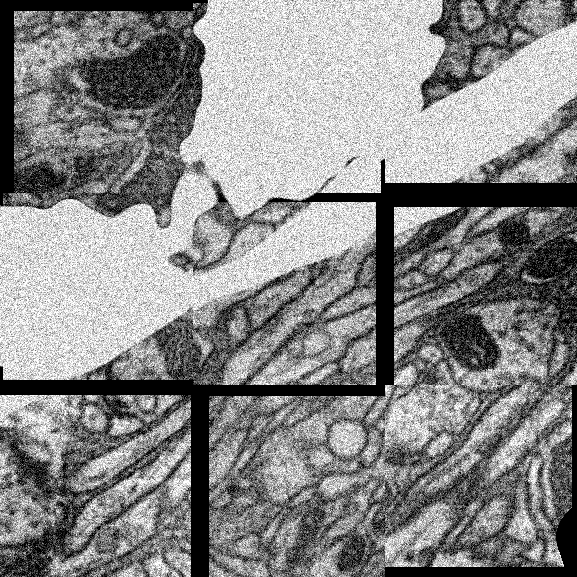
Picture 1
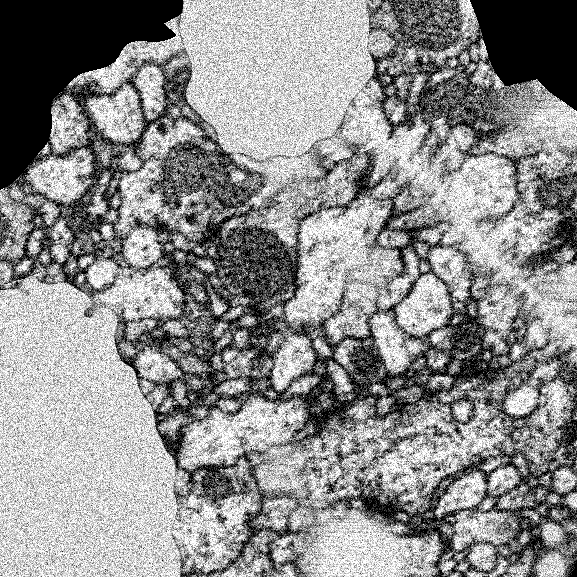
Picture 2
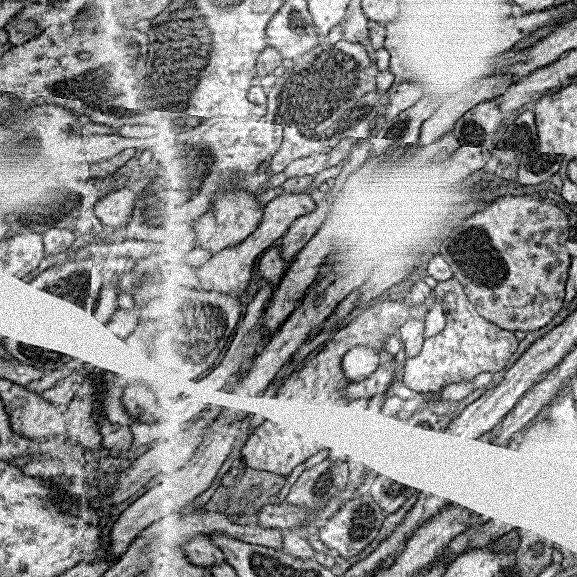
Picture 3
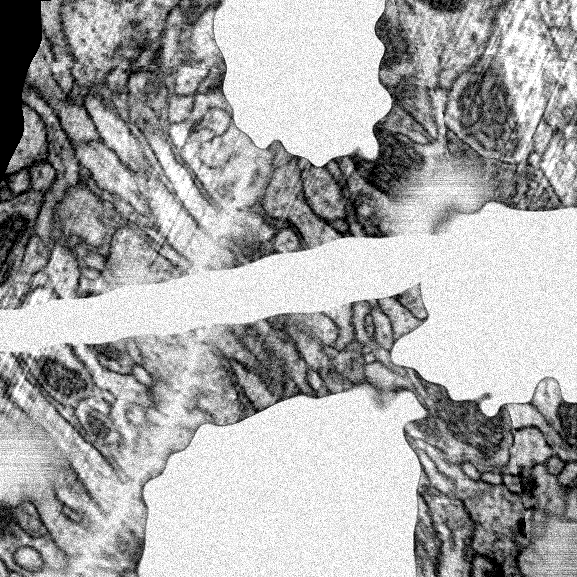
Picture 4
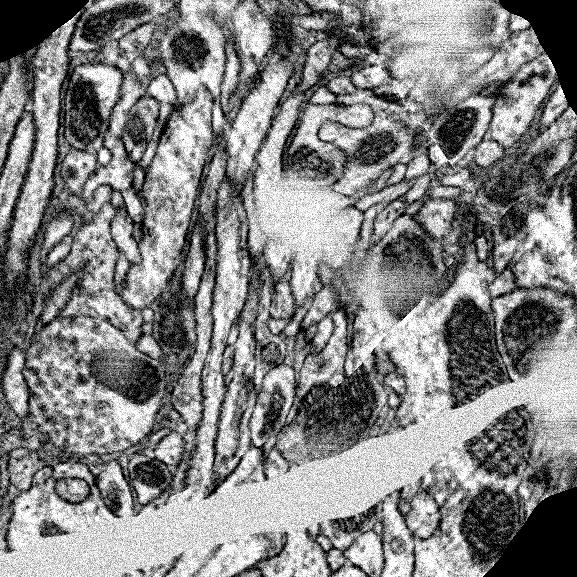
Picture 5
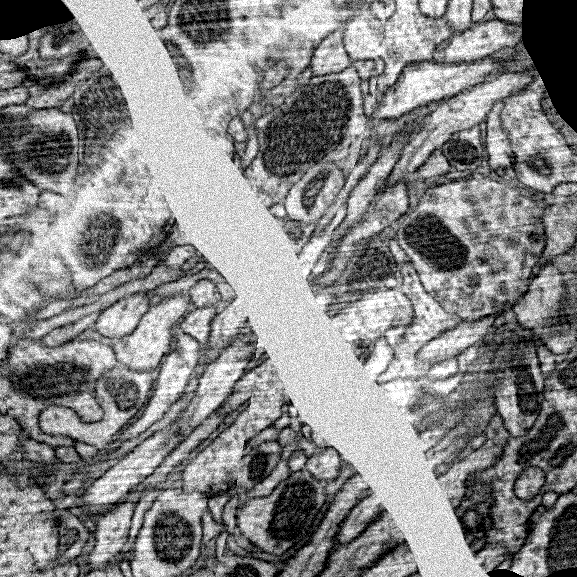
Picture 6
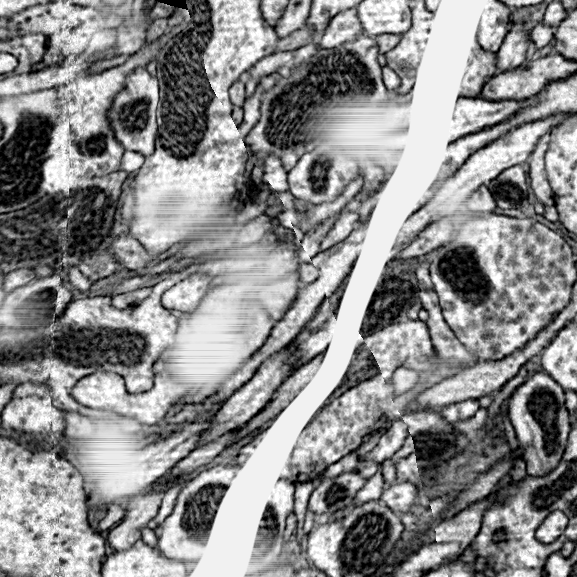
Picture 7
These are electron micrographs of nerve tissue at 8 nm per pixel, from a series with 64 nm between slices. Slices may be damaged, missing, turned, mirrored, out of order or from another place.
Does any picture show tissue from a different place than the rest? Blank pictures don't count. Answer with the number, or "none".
2

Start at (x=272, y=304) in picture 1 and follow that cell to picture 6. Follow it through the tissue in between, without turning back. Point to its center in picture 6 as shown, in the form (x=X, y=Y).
(x=204, y=294)

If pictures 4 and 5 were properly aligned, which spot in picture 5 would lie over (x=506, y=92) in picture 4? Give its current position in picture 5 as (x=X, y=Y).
(x=563, y=332)

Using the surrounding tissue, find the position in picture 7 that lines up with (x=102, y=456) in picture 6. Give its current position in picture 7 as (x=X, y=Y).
(x=142, y=430)

